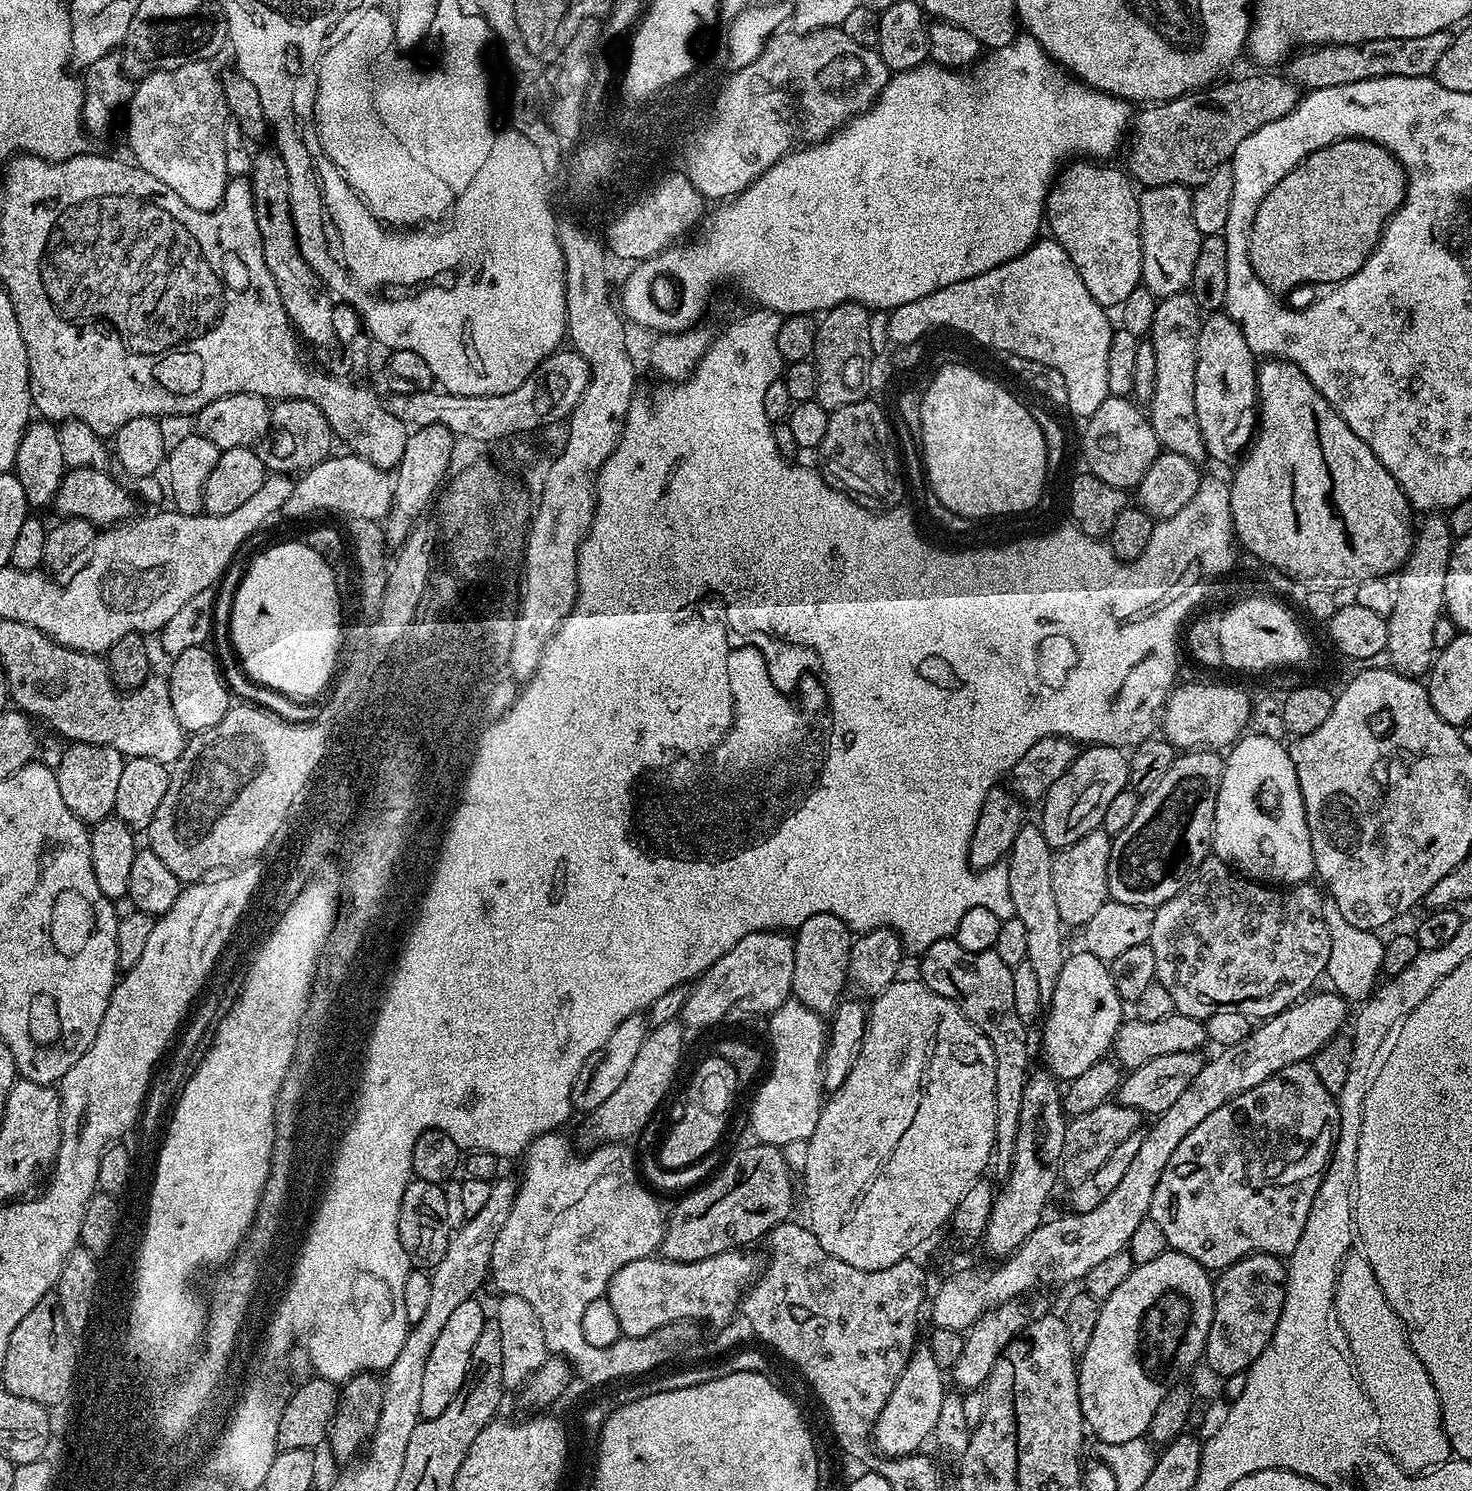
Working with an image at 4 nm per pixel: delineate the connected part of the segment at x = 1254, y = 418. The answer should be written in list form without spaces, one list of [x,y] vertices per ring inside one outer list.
[[[1221,310],[1203,317],[1194,370],[1194,410],[1202,430],[1204,451],[1216,460],[1236,462],[1248,451],[1258,431],[1257,357],[1246,346],[1238,326]]]

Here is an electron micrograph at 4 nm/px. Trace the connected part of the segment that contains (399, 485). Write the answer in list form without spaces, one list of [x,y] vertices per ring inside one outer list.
[[[444,425],[422,426],[409,431],[404,453],[400,459],[398,471],[394,476],[392,509],[389,510],[388,515],[382,521],[384,542],[389,549],[399,550],[403,546],[410,530],[417,524],[418,517],[421,517],[418,515],[427,508],[436,487],[443,480],[445,483],[454,459],[452,447],[456,443],[458,443],[457,437]]]

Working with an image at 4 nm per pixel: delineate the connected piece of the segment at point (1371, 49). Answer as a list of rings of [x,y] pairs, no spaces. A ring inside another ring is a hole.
[[[1451,31],[1426,34],[1423,38],[1378,38],[1365,44],[1321,44],[1308,46],[1297,51],[1287,61],[1287,75],[1300,85],[1301,89],[1311,90],[1326,86],[1346,86],[1350,82],[1366,82],[1370,78],[1422,78],[1432,76],[1436,71],[1442,54],[1450,46],[1453,33]]]

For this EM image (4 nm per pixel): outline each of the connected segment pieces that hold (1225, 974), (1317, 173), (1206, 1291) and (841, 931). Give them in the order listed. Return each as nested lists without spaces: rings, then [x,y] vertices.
[[[1209,854],[1188,878],[1187,884],[1180,889],[1174,898],[1170,898],[1165,904],[1159,905],[1154,911],[1154,930],[1152,931],[1151,946],[1154,950],[1154,966],[1156,967],[1156,979],[1174,998],[1176,1012],[1181,1016],[1189,1016],[1195,1020],[1208,1020],[1210,1014],[1222,1014],[1222,1010],[1238,1010],[1238,1014],[1246,1014],[1249,1018],[1267,1018],[1276,1016],[1282,1010],[1286,1010],[1292,1004],[1313,991],[1312,983],[1325,975],[1327,959],[1330,958],[1330,935],[1326,928],[1324,915],[1326,905],[1325,897],[1312,889],[1311,883],[1305,882],[1295,886],[1288,886],[1281,890],[1276,886],[1269,886],[1264,882],[1257,882],[1251,878],[1245,878],[1237,874],[1228,865],[1219,860],[1215,854]]]
[[[1339,140],[1315,151],[1276,183],[1258,206],[1248,243],[1252,275],[1275,296],[1286,296],[1300,284],[1334,286],[1348,280],[1379,244],[1389,217],[1404,203],[1406,192],[1404,168],[1384,145],[1372,140]]]
[[[1169,1250],[1154,1262],[1135,1265],[1126,1282],[1102,1301],[1094,1334],[1078,1356],[1080,1409],[1087,1431],[1093,1432],[1101,1445],[1141,1439],[1162,1398],[1196,1363],[1201,1363],[1214,1318],[1213,1283],[1209,1269],[1186,1254]]]
[[[814,914],[795,929],[794,939],[796,949],[792,996],[815,1012],[821,1014],[835,1012],[836,1005],[845,995],[844,984],[846,988],[849,983],[848,967],[854,939],[852,929],[846,926],[846,922],[842,922],[842,918],[834,918],[834,914]]]

